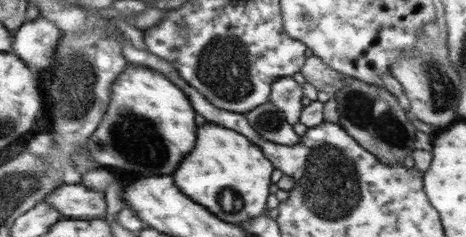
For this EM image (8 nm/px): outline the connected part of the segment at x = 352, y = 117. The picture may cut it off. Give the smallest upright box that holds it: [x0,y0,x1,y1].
[331,77,415,165]

